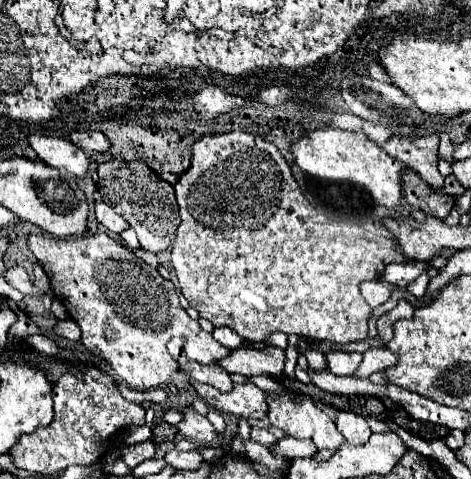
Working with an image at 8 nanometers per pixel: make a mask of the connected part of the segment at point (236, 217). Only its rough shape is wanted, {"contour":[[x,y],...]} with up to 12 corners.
{"contour":[[202,135],[172,267],[214,327],[368,335],[406,263],[373,214],[316,207],[284,155]]}

